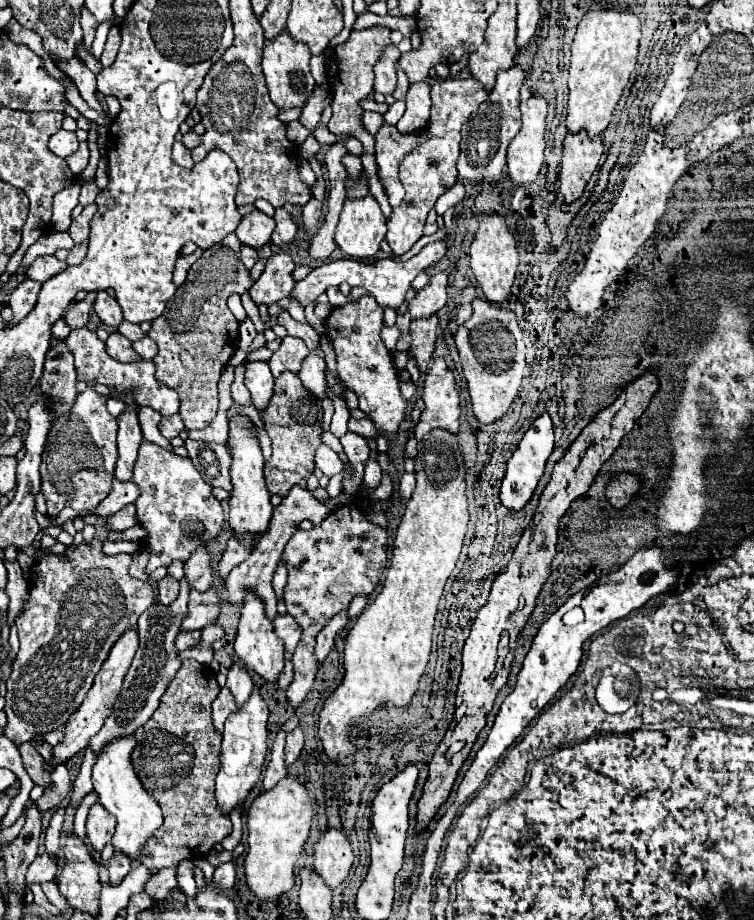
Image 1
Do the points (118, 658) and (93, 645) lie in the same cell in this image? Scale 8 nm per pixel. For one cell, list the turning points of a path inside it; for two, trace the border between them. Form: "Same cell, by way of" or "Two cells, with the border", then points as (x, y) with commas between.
Two cells, with the border (83, 702), (85, 701), (86, 694), (92, 688), (102, 664), (108, 658), (112, 646), (118, 641), (118, 638), (122, 637), (124, 632), (136, 628)

